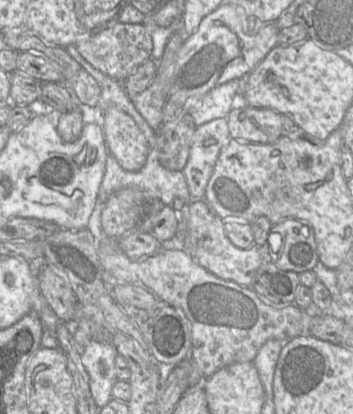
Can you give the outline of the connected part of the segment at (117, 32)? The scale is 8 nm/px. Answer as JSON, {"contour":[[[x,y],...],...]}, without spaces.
{"contour":[[[109,21],[102,28],[75,44],[77,51],[94,68],[117,80],[124,81],[133,71],[151,59],[153,42],[150,34],[141,23]]]}

